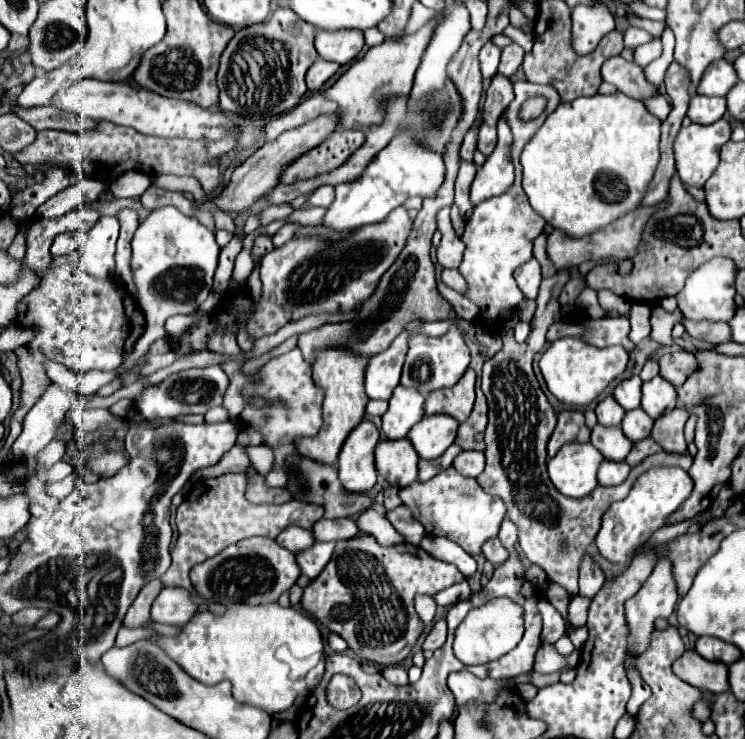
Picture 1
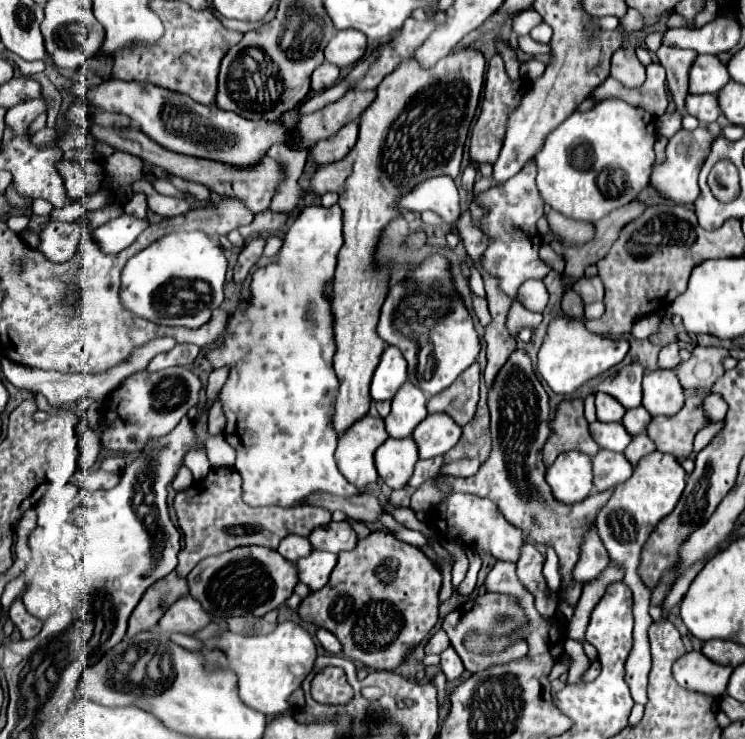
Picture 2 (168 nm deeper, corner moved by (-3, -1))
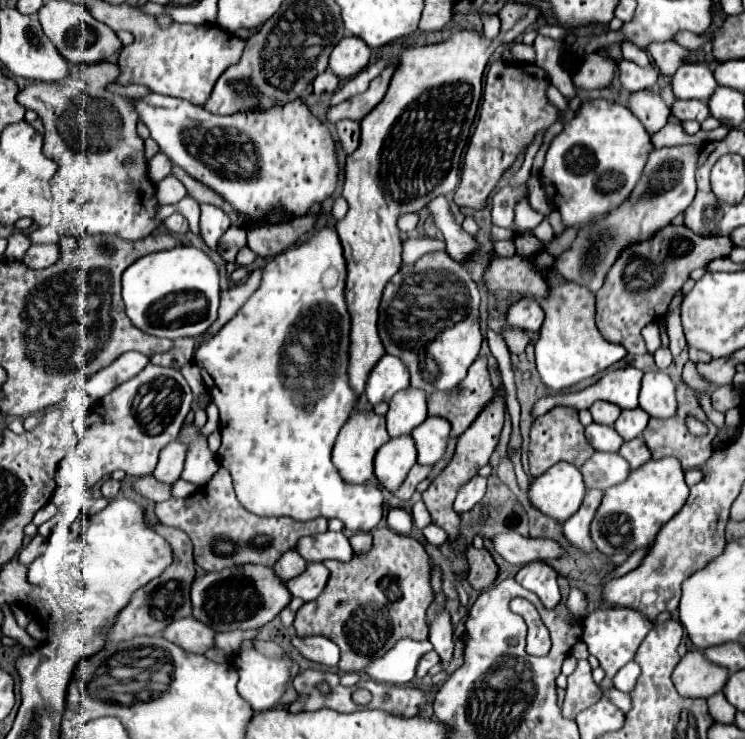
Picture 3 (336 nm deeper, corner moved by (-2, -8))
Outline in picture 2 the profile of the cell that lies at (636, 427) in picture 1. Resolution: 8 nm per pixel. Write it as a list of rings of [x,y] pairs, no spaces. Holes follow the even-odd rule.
[[[635,407],[631,411],[625,413],[623,417],[623,427],[627,429],[629,435],[639,435],[639,433],[645,433],[647,431],[647,425],[651,421],[651,415],[647,413],[645,407]]]

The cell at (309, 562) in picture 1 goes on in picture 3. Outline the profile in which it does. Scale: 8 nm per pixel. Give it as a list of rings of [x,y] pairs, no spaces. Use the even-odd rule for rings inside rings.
[[[312,562],[312,564],[306,566],[304,574],[296,576],[294,580],[290,580],[286,584],[286,588],[290,590],[292,596],[302,598],[304,602],[312,602],[322,594],[324,586],[328,582],[328,576],[330,576],[330,572],[328,572],[328,568],[324,564]]]

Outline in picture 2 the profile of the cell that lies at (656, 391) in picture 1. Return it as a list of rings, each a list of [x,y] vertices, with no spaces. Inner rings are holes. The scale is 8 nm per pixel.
[[[655,369],[643,377],[643,407],[655,415],[675,415],[683,407],[683,387],[675,371]]]

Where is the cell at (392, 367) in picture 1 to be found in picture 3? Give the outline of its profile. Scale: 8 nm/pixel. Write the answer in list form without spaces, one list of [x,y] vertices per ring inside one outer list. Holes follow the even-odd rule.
[[[384,354],[374,370],[370,370],[370,376],[366,380],[364,394],[368,396],[370,404],[388,402],[398,390],[404,390],[410,384],[410,372],[406,364],[390,354]]]

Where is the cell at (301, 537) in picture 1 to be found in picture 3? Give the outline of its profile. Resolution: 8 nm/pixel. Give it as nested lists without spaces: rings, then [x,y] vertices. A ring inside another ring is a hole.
[[[290,550],[286,554],[280,556],[280,560],[274,564],[274,574],[282,580],[282,582],[288,582],[296,576],[300,576],[306,568],[306,560],[296,552],[296,550]]]

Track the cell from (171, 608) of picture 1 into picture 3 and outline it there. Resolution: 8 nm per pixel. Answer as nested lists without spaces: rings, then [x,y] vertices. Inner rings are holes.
[[[192,616],[178,620],[164,630],[166,640],[194,654],[204,654],[206,650],[210,650],[214,646],[214,634],[216,632],[212,628],[206,628],[206,624],[194,620]]]

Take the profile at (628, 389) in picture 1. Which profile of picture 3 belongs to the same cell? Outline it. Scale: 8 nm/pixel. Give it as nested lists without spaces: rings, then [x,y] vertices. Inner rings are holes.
[[[626,366],[620,370],[612,370],[612,372],[604,374],[596,384],[592,384],[580,392],[546,396],[546,398],[542,398],[542,402],[538,400],[532,408],[532,414],[548,412],[550,408],[556,406],[556,398],[558,398],[558,404],[570,406],[576,410],[590,408],[590,404],[596,400],[606,400],[606,402],[612,402],[620,408],[636,408],[638,406],[640,380],[642,380],[642,372],[638,368]]]

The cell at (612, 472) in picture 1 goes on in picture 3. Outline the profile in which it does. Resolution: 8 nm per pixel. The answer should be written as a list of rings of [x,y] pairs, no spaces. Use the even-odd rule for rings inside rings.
[[[594,452],[584,462],[580,472],[584,476],[586,488],[606,490],[606,488],[626,480],[626,476],[630,472],[630,466],[616,452]]]

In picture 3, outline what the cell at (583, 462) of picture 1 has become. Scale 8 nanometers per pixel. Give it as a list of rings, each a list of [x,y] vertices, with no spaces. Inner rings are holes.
[[[566,462],[554,464],[528,488],[530,504],[556,522],[566,522],[582,504],[586,486],[578,468]]]

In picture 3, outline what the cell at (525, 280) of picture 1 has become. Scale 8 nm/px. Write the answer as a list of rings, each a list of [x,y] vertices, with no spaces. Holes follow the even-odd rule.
[[[520,300],[512,304],[506,312],[506,324],[524,332],[538,332],[544,320],[542,308],[536,300]]]

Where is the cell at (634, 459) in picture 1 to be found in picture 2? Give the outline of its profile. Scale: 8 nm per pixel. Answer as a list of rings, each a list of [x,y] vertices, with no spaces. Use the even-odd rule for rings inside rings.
[[[641,433],[639,437],[633,437],[631,445],[625,449],[625,457],[627,457],[629,463],[635,467],[643,455],[653,453],[653,451],[655,451],[655,443],[647,437],[647,433]]]

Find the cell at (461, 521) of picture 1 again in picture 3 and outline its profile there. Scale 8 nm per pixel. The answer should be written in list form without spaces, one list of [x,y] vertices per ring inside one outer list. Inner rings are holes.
[[[516,532],[498,534],[492,538],[494,548],[502,554],[504,560],[510,564],[528,564],[534,560],[550,560],[550,558],[562,558],[566,552],[564,548],[546,538],[524,538]]]

